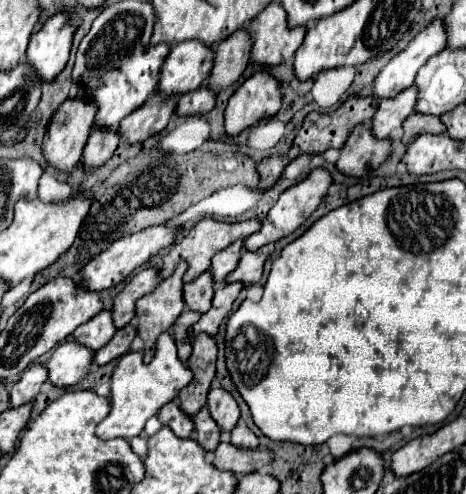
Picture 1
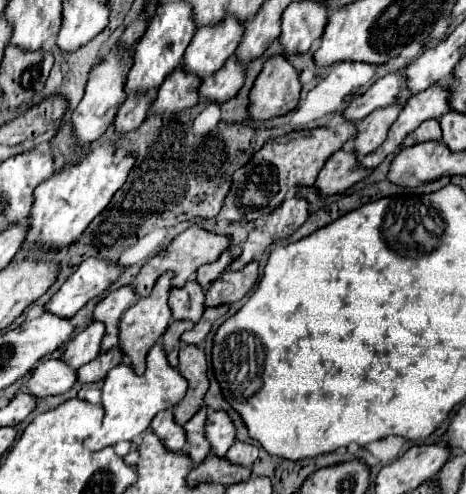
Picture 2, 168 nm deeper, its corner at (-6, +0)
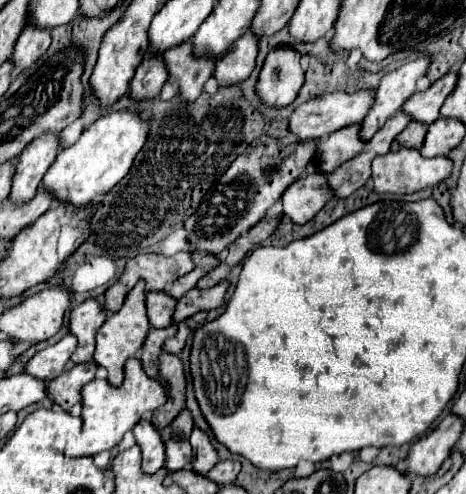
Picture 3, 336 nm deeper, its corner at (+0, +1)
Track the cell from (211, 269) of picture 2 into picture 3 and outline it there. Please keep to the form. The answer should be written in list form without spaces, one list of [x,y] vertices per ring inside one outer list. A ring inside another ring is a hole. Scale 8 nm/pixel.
[[[194,269],[194,271],[190,271],[188,275],[180,277],[172,287],[168,287],[168,289],[166,289],[166,293],[168,293],[170,297],[174,297],[174,299],[180,299],[186,291],[194,289],[196,281],[198,281],[202,275],[204,275],[204,271],[202,271],[202,269]]]

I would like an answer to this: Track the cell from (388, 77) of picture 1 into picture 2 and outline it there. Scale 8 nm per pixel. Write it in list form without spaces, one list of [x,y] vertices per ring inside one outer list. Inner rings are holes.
[[[402,70],[390,72],[382,78],[378,78],[362,96],[358,96],[354,102],[350,102],[350,106],[344,110],[344,118],[358,122],[362,118],[366,118],[370,112],[374,112],[376,108],[388,106],[396,102],[396,96],[406,90],[406,78],[402,78]]]

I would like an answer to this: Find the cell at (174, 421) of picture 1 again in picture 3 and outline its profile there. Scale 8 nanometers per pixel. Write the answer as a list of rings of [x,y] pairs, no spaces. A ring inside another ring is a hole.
[[[138,421],[132,429],[136,445],[142,451],[142,469],[144,473],[156,473],[164,465],[164,445],[160,431],[150,421]]]

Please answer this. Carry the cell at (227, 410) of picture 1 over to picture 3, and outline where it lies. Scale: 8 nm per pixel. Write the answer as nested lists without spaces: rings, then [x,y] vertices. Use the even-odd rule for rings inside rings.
[[[194,429],[194,431],[192,431],[190,443],[192,443],[192,451],[194,451],[192,471],[206,475],[206,473],[208,473],[208,471],[218,463],[216,449],[212,447],[208,435],[206,435],[204,431],[200,431],[200,429]]]

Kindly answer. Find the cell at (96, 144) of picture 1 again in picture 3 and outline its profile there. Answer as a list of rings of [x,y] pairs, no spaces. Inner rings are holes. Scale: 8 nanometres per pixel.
[[[144,57],[142,65],[136,69],[132,79],[132,97],[146,99],[160,93],[162,85],[168,81],[168,69],[164,69],[162,57]]]

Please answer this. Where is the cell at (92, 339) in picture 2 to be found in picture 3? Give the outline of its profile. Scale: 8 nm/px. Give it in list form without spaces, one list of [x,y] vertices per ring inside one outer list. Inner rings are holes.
[[[66,335],[62,341],[58,341],[52,347],[46,347],[44,351],[36,353],[28,365],[24,367],[24,373],[40,379],[40,381],[50,381],[58,375],[62,375],[68,367],[70,355],[76,349],[76,337]]]

